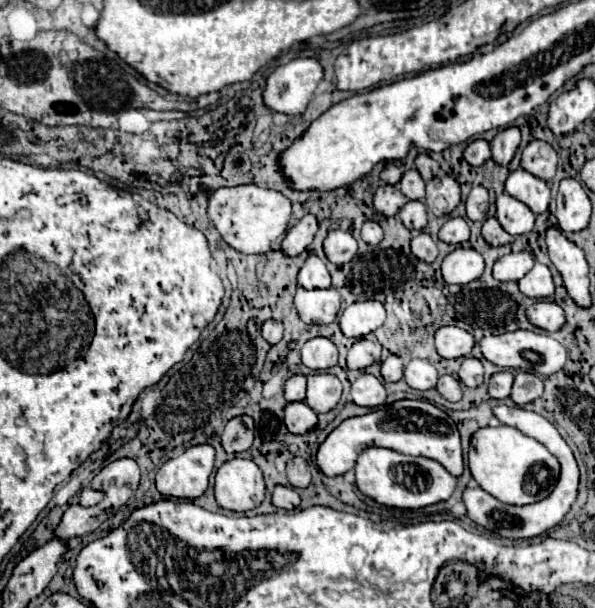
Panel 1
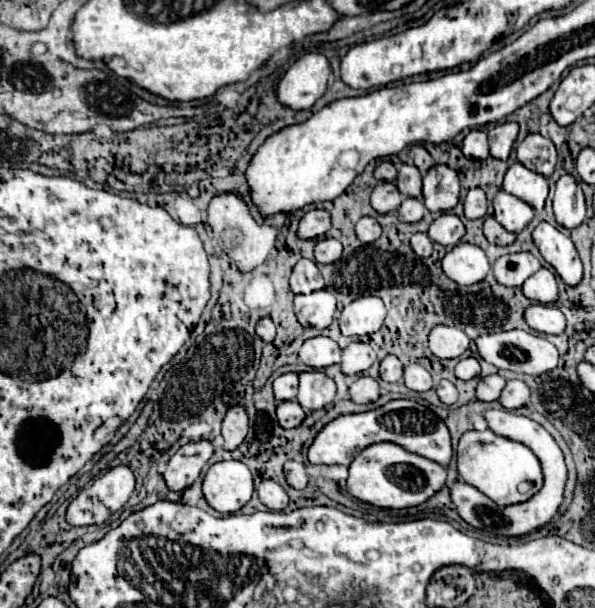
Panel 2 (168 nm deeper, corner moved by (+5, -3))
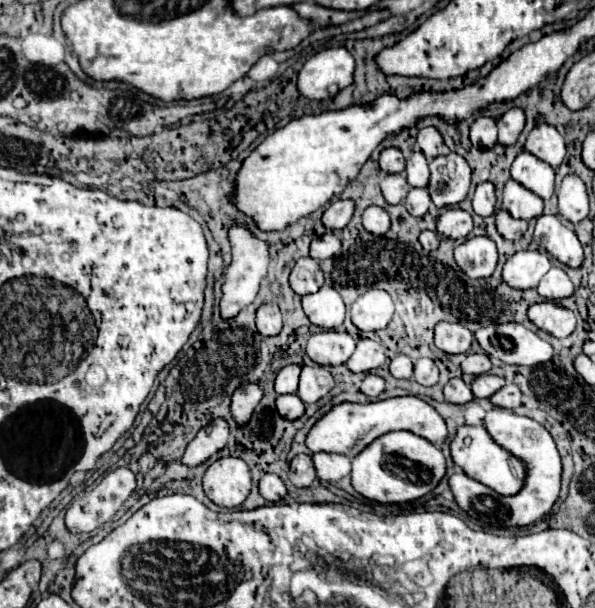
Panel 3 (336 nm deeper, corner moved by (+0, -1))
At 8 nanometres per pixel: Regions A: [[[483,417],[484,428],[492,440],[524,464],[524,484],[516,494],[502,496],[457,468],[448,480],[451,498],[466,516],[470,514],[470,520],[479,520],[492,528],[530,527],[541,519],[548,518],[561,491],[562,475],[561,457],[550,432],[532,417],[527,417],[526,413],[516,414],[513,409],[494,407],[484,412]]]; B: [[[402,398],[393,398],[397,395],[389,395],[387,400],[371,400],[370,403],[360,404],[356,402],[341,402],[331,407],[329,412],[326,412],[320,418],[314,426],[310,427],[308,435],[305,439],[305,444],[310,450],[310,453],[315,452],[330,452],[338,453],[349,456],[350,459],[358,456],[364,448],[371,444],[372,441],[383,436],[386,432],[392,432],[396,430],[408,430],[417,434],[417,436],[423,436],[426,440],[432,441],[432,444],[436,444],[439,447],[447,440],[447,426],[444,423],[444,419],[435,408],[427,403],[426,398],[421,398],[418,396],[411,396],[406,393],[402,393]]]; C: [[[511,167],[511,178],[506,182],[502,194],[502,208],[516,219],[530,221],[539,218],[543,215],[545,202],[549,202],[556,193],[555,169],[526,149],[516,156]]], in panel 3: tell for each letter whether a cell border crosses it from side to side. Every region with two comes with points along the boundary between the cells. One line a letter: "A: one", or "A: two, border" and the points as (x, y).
A: one
B: one
C: two, border (511, 178), (533, 191), (545, 201)

